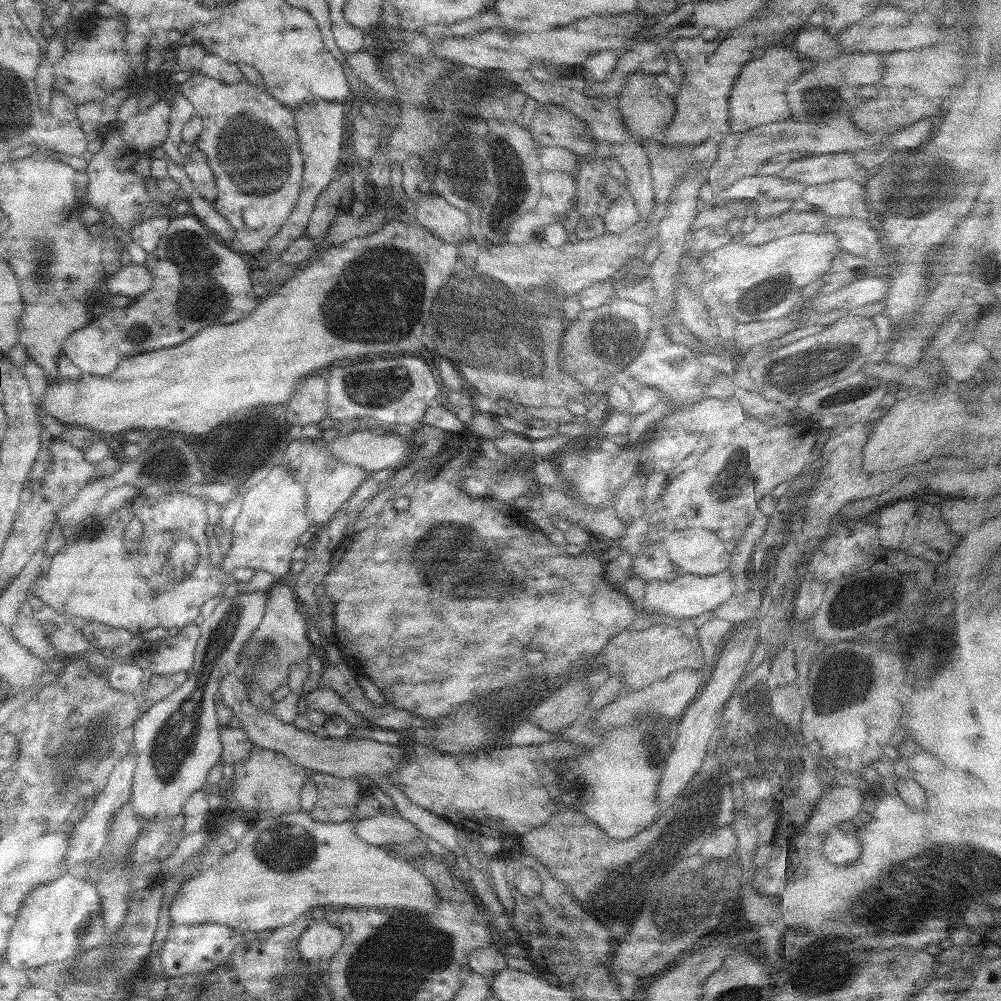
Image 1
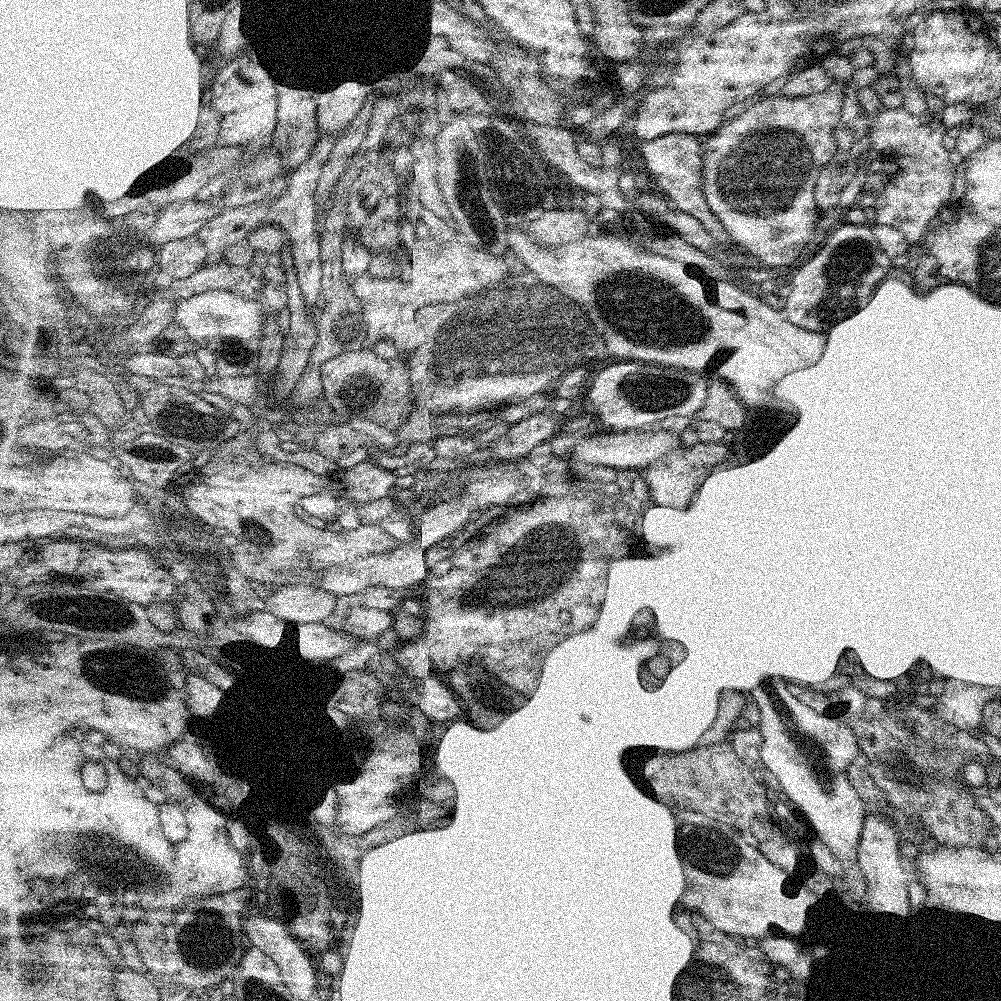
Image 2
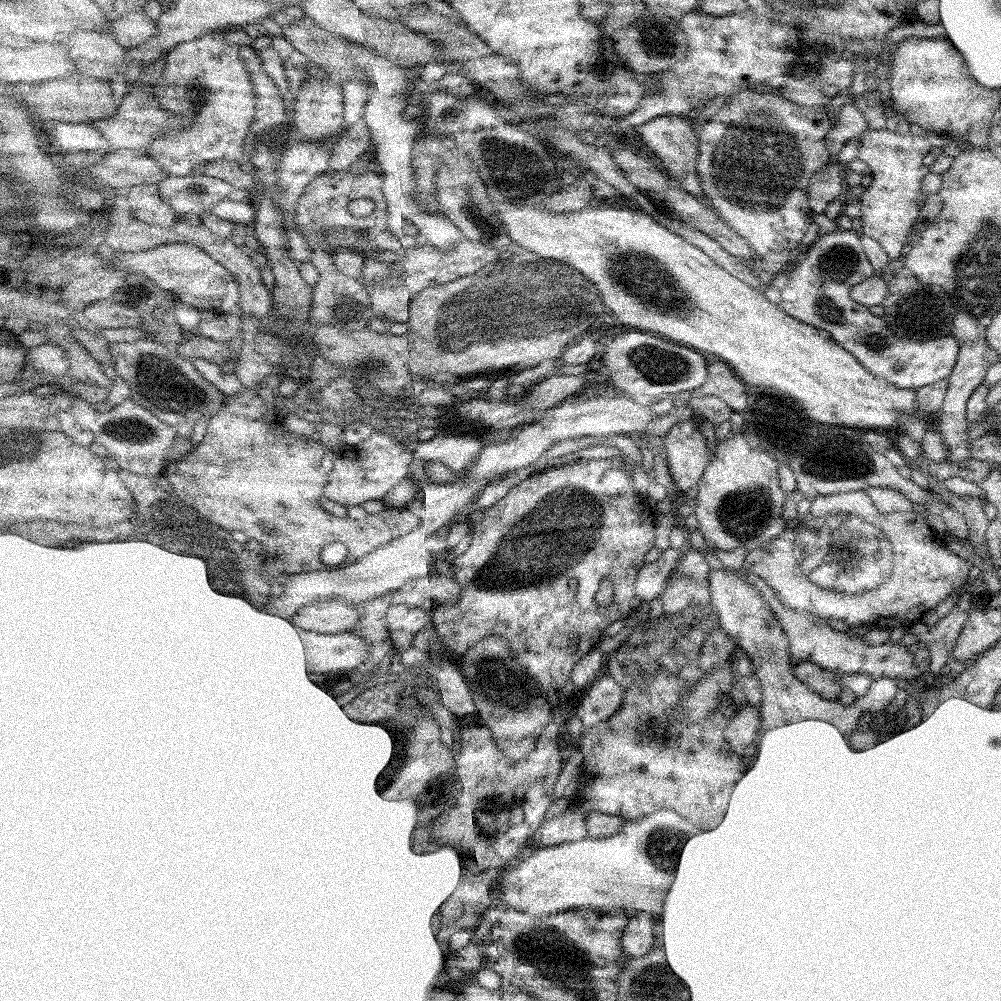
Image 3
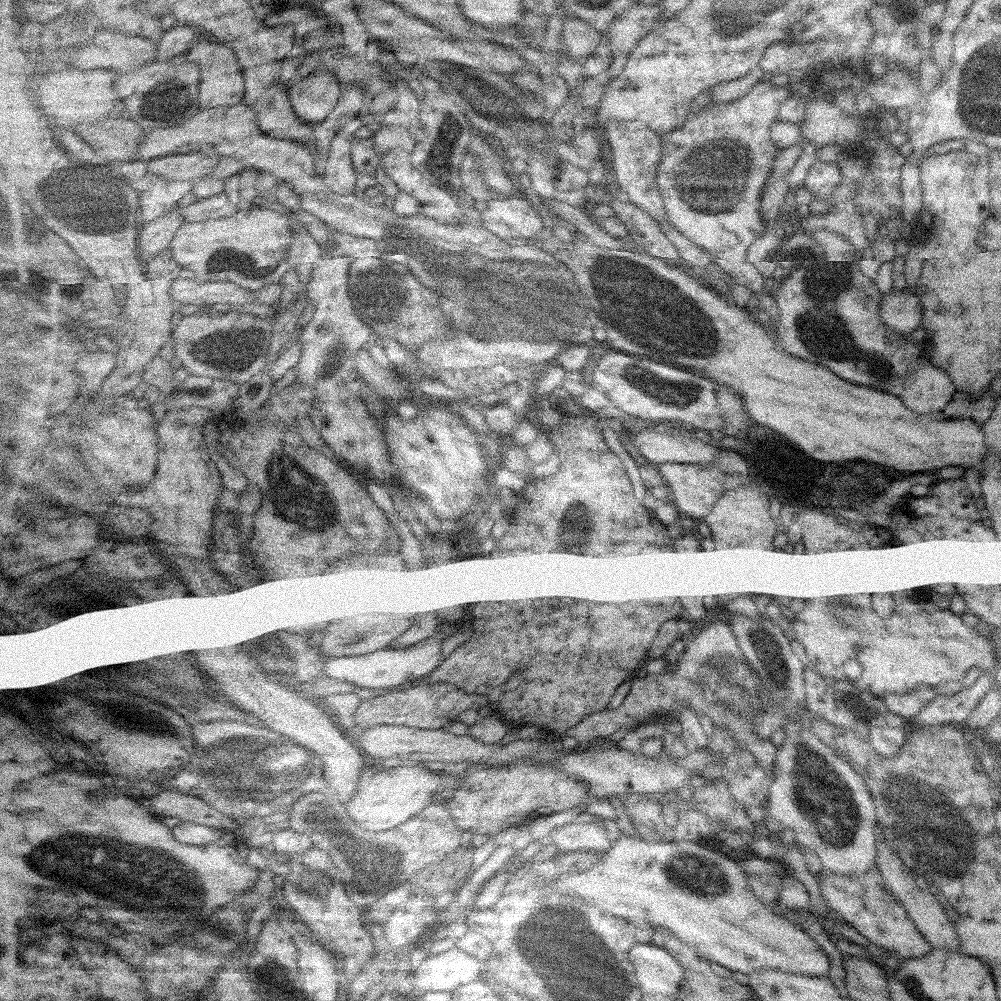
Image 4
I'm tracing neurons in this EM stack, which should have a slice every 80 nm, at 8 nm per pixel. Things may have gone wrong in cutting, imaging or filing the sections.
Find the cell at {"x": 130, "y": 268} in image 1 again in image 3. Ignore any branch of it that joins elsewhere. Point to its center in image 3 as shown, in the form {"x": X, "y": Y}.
{"x": 873, "y": 292}

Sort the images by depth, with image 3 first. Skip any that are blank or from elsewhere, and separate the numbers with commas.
3, 2, 1, 4

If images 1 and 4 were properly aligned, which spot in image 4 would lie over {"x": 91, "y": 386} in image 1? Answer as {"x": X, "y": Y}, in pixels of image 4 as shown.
{"x": 928, "y": 429}

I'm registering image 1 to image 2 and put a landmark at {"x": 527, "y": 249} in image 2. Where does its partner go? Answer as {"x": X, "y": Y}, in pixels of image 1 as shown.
{"x": 464, "y": 239}

